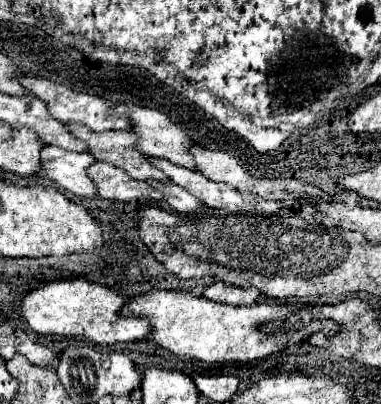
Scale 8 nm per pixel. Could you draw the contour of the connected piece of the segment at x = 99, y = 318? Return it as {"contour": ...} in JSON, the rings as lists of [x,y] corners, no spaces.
{"contour":[[[84,278],[74,280],[52,280],[38,290],[32,290],[22,300],[22,316],[28,320],[30,328],[38,334],[62,334],[62,336],[84,336],[96,344],[124,344],[138,342],[152,334],[148,320],[122,316],[120,310],[128,302],[118,290],[88,282]]]}

